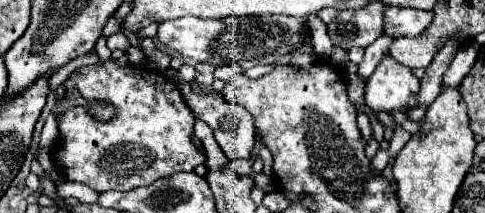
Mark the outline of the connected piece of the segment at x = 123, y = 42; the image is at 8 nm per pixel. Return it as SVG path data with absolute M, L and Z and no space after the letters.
M117 33L110 36L107 39L107 45L111 51L114 51L116 49L127 51L131 46L128 38L123 33Z

